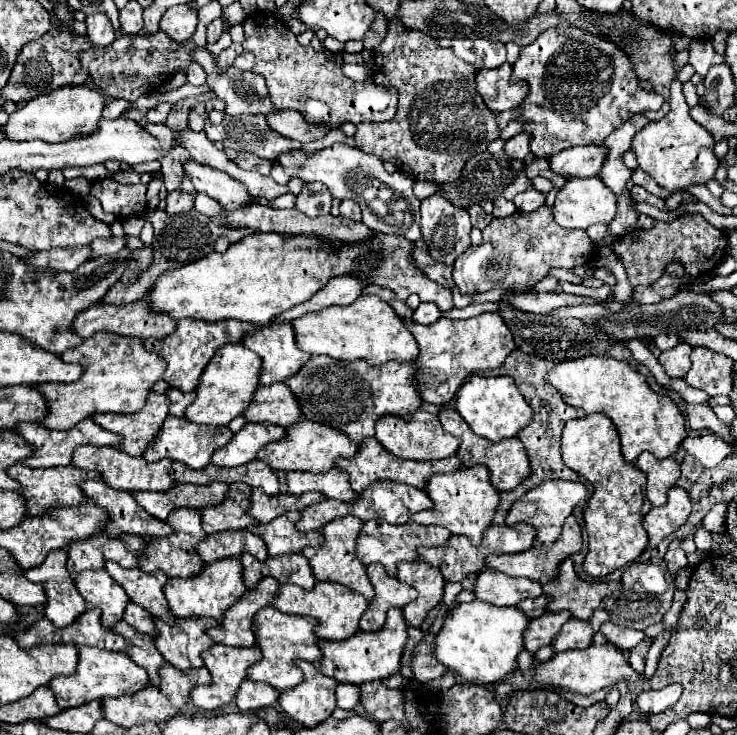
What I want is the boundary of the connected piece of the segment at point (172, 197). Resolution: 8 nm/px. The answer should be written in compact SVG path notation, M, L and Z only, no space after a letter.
M177 188L177 190L169 192L169 196L165 198L165 202L167 202L167 208L165 208L165 210L167 210L169 214L177 214L177 212L187 212L187 210L191 210L195 198L193 198L193 194L183 192L181 188Z

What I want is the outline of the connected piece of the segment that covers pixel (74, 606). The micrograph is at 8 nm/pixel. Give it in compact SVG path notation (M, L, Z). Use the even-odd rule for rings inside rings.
M63 548L53 550L41 566L23 570L23 576L29 582L43 582L45 588L45 616L55 626L67 626L67 622L75 622L75 618L87 608L83 596L77 594L73 578L67 568L67 552Z

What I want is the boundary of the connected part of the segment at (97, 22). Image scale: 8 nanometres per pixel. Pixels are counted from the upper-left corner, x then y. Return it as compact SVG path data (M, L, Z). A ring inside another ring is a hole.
M103 14L87 16L85 24L87 24L87 38L93 48L109 46L115 40L115 30L113 30L111 22L107 22L107 18L103 18Z

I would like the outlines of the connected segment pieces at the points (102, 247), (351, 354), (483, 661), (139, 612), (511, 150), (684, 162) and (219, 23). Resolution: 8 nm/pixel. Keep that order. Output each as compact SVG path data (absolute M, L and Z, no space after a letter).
M111 236L111 238L101 238L101 240L95 240L93 244L91 244L91 258L99 258L99 256L103 256L103 254L117 254L121 248L125 248L125 244L127 244L127 238L123 236L123 238L115 238L115 236Z
M359 296L349 306L333 306L331 310L311 312L303 318L295 318L291 324L299 350L307 354L327 354L335 360L347 362L363 358L371 362L371 366L381 366L389 360L413 362L419 354L419 346L403 320L377 296Z
M473 600L469 604L457 604L453 606L443 620L441 630L437 632L433 640L433 656L443 662L443 666L457 676L461 676L467 682L477 682L477 684L497 684L505 680L507 674L515 672L517 668L517 654L523 650L523 630L527 626L527 616L523 616L521 610L517 608L501 608L501 606L491 606L487 602Z
M127 602L125 606L125 612L123 612L123 620L133 626L135 630L143 632L143 634L149 634L149 636L155 636L155 626L153 626L153 618L147 610L143 610L141 606L137 606L135 602Z
M521 132L509 138L505 144L505 154L511 154L511 158L531 158L531 150L529 150L531 140L533 136L529 132Z
M679 80L671 82L671 110L665 118L649 122L643 130L633 136L631 150L637 156L639 168L647 172L659 186L667 190L687 188L691 184L705 184L715 176L719 168L717 156L713 152L713 136L689 116L689 106L683 96L683 84Z
M217 18L217 20L213 20L213 22L207 26L207 42L209 42L209 44L215 44L215 42L219 40L221 32L223 32L223 20Z

